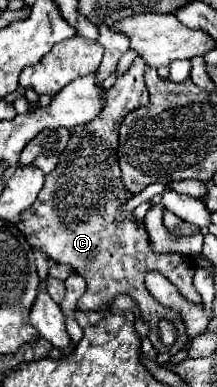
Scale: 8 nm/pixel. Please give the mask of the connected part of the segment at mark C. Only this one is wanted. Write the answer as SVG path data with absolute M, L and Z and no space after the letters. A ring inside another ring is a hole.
M137 57L131 65L131 69L117 79L117 83L103 95L103 107L101 111L95 115L93 121L85 123L85 125L79 125L75 127L75 133L71 135L65 151L61 153L59 157L59 163L57 167L45 177L45 183L43 183L43 189L39 191L39 197L37 201L33 203L33 207L29 207L25 213L23 213L23 219L21 223L17 225L19 231L25 235L27 243L35 249L39 249L41 253L45 253L47 257L51 257L55 263L63 263L63 265L69 265L73 267L81 277L85 277L87 281L87 291L83 293L83 297L77 301L77 307L83 309L83 311L93 311L95 307L103 307L105 301L111 301L115 299L117 295L125 293L129 297L133 297L137 303L139 303L139 309L141 309L141 319L145 323L151 325L151 333L149 333L149 339L153 343L153 347L157 349L157 353L169 353L169 355L175 355L185 343L187 343L187 335L185 335L185 323L181 321L181 317L177 317L177 313L173 313L171 309L167 307L161 307L153 297L151 293L145 289L145 275L149 271L159 271L163 273L179 291L181 295L191 301L191 303L201 303L201 295L195 291L193 287L193 263L189 257L181 255L181 253L155 253L151 249L151 243L149 243L149 235L145 231L145 223L133 219L131 213L121 213L121 207L133 197L125 185L123 185L123 179L121 179L121 169L119 169L119 163L117 163L117 129L119 129L119 123L123 121L123 117L133 111L135 107L141 107L143 103L147 103L147 87L143 83L143 69L145 69L145 63ZM159 321L171 321L177 329L177 341L173 345L165 345L161 343L161 335L159 335Z

